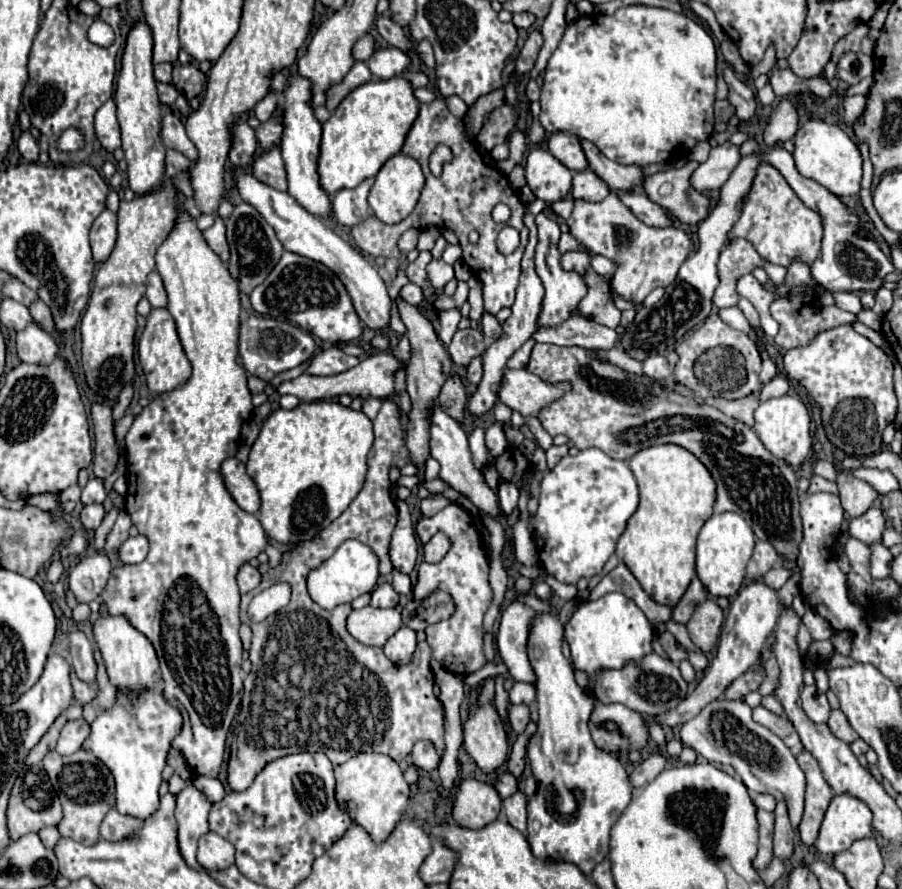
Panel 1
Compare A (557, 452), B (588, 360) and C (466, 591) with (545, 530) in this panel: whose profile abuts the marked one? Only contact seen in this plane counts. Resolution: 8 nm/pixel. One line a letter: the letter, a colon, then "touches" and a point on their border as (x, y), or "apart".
A: touches (558, 461)
B: touches (605, 453)
C: apart

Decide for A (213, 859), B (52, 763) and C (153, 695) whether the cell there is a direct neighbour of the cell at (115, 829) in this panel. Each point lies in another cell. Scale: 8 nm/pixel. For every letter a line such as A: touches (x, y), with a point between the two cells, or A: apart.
A: apart
B: touches (101, 822)
C: touches (127, 814)

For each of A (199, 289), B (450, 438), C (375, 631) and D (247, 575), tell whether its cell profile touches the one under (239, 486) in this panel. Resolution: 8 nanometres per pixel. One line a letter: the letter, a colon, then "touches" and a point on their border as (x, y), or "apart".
A: touches (229, 492)
B: apart
C: apart
D: apart

